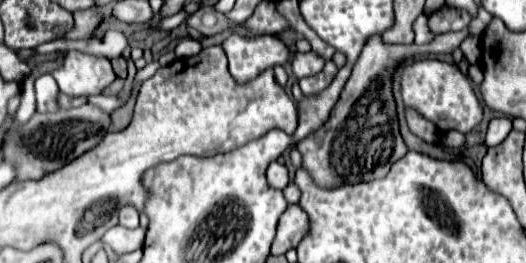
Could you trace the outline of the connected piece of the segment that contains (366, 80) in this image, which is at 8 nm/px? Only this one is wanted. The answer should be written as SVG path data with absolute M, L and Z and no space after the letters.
M381 34L367 40L327 124L297 144L303 158L303 168L317 186L337 188L349 182L383 178L391 164L397 162L399 156L407 154L407 146L399 132L397 106L393 98L393 74L403 60L417 54L427 54L425 46L385 44Z

